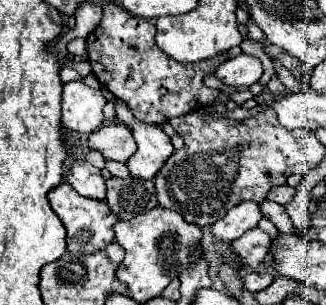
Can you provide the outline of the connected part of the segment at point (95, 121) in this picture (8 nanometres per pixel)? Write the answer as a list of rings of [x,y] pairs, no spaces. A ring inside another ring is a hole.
[[[77,80],[67,82],[63,84],[61,124],[69,130],[91,134],[103,124],[103,106],[105,96],[101,90],[93,90]]]

